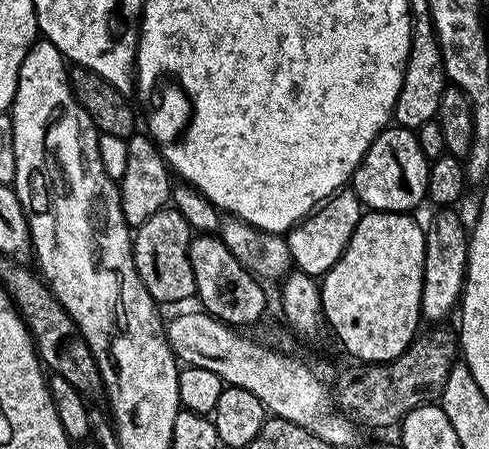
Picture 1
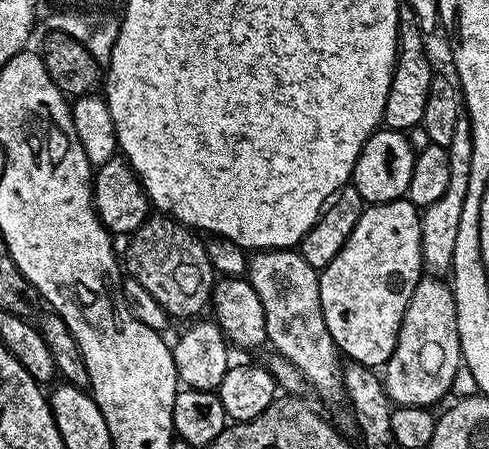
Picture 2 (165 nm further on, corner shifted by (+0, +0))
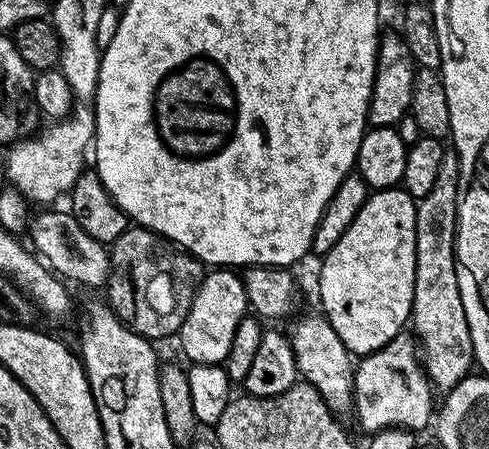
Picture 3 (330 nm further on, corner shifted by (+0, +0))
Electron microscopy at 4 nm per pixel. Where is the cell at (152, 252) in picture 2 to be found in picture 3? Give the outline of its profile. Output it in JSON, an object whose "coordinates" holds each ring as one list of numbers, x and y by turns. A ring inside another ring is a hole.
{"coordinates":[[130,226,110,246,112,274,106,285,107,303,116,317,147,340,175,337,206,275,201,261,148,228]]}

